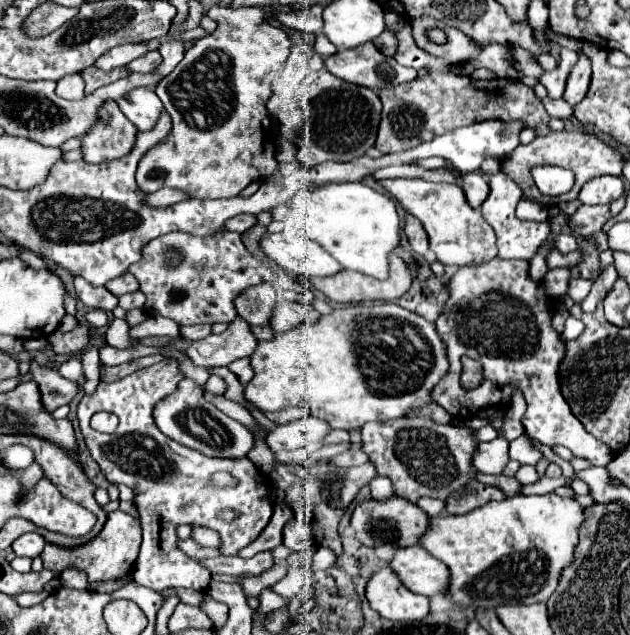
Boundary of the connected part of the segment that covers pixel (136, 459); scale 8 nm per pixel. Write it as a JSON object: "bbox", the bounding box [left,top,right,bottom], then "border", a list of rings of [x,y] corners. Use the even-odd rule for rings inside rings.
{"bbox":[77,358,273,592],"border":[[[165,358],[117,382],[99,382],[91,396],[85,394],[81,398],[77,406],[77,418],[89,452],[101,466],[101,472],[107,476],[107,480],[127,484],[135,492],[143,526],[143,544],[133,574],[135,582],[153,590],[183,586],[205,592],[211,584],[211,574],[203,570],[193,558],[175,548],[175,526],[191,524],[217,530],[221,536],[219,554],[237,556],[239,550],[249,546],[263,532],[273,514],[273,506],[269,502],[271,486],[249,458],[209,458],[201,452],[185,448],[183,444],[177,444],[159,432],[153,422],[153,406],[171,394],[181,380],[183,376],[177,370],[177,360]],[[99,410],[113,412],[119,418],[119,426],[113,434],[101,434],[89,426],[91,416]],[[215,472],[229,472],[237,484],[231,488],[215,488],[211,484],[211,476]],[[223,510],[235,510],[237,518],[219,518],[217,514]]]}

